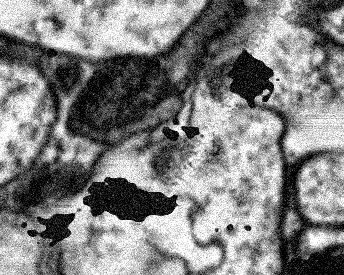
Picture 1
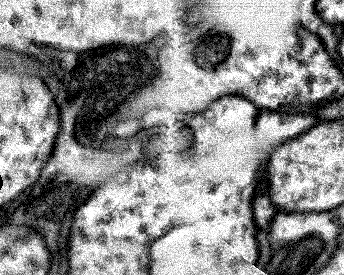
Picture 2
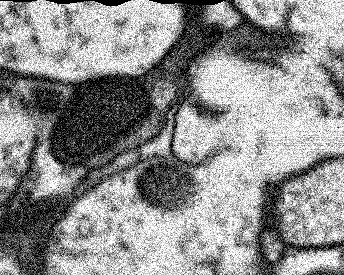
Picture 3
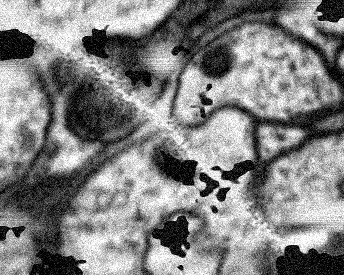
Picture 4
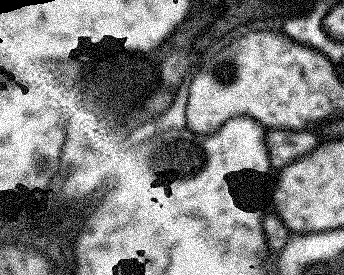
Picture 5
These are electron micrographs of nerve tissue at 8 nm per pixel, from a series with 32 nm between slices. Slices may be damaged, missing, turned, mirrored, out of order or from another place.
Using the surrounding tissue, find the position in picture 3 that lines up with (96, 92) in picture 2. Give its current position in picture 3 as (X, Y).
(95, 125)

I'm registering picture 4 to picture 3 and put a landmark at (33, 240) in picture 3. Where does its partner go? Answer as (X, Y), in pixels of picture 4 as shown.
(51, 214)

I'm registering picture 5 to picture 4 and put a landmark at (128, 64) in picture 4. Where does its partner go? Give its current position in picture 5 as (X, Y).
(139, 77)

